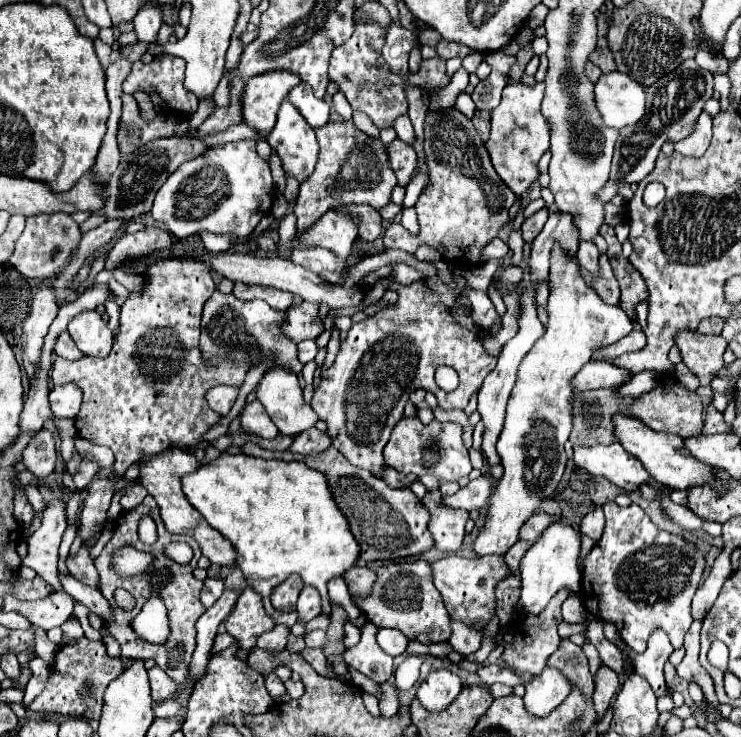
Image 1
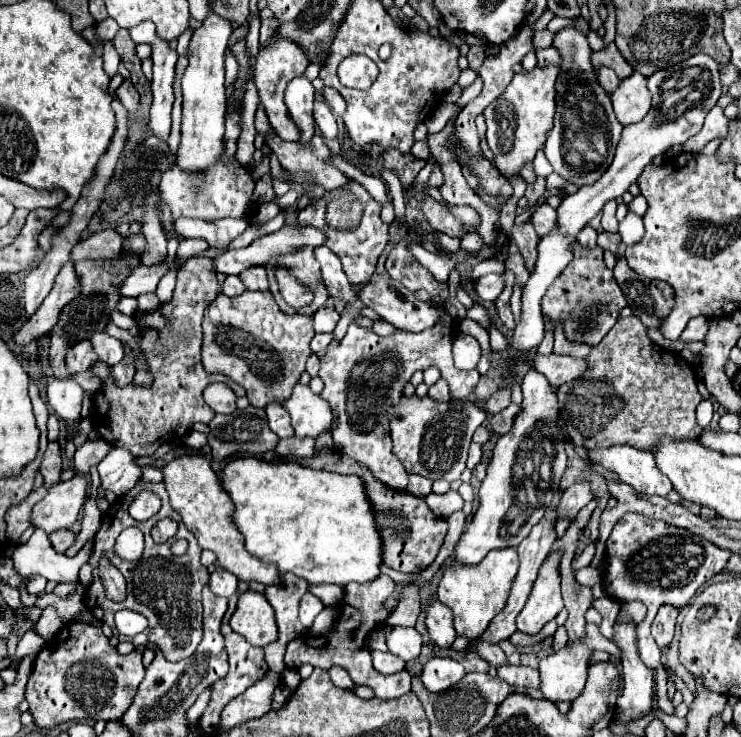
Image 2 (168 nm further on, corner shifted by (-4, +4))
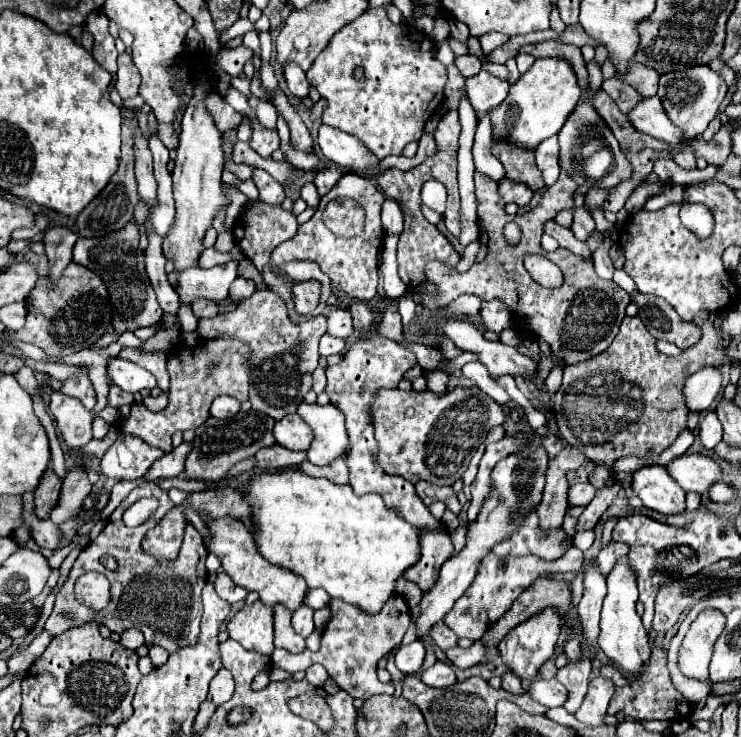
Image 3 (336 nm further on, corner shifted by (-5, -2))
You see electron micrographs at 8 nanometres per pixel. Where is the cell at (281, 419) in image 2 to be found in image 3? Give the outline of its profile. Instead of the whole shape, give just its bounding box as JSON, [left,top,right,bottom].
[274,413,312,451]

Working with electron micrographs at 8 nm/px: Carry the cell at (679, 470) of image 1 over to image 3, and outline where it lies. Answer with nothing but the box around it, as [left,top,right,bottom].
[666,453,724,495]

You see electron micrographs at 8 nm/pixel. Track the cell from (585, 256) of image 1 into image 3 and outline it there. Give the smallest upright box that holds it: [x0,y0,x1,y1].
[570,209,594,241]

